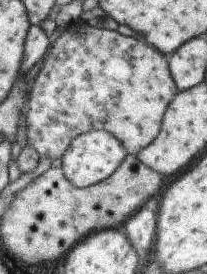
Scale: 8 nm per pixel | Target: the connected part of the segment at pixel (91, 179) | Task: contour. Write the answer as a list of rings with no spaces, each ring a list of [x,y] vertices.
[[[92,130],[92,132],[84,132],[80,136],[76,136],[76,140],[70,142],[68,150],[62,156],[62,174],[64,178],[76,186],[76,188],[88,188],[94,186],[98,182],[102,182],[104,178],[108,178],[118,166],[120,162],[126,158],[126,150],[124,146],[118,142],[116,136],[108,134],[108,132],[100,132],[100,130]]]

